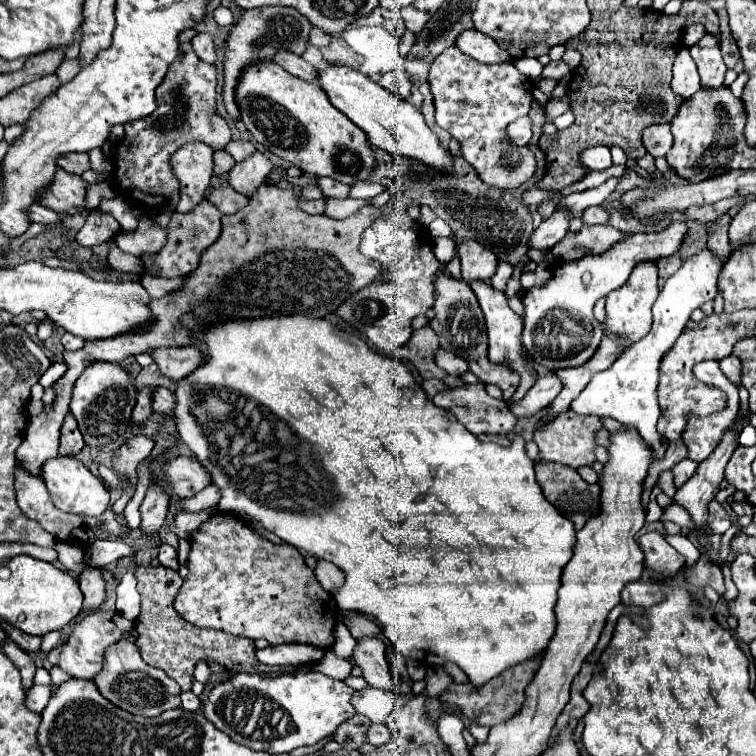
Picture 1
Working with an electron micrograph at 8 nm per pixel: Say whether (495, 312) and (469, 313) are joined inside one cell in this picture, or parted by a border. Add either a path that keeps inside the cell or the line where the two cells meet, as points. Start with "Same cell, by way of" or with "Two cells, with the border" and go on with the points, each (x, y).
Two cells, with the border (469, 283), (473, 293), (477, 296), (477, 301), (485, 316), (488, 358), (494, 364), (507, 366), (510, 370), (518, 373), (520, 383), (517, 389)

